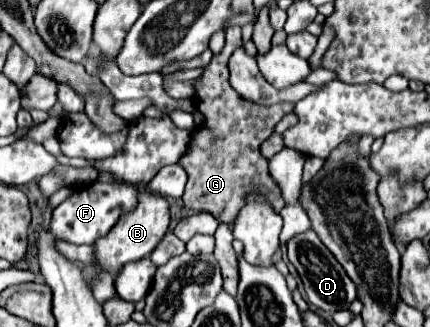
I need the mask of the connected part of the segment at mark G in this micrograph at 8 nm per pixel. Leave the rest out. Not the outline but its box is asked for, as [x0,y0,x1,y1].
[179,26,295,224]

